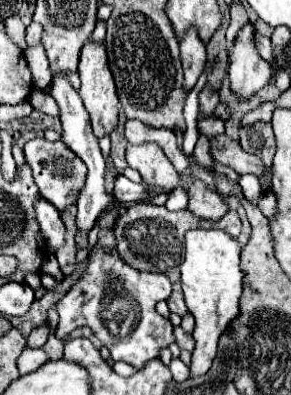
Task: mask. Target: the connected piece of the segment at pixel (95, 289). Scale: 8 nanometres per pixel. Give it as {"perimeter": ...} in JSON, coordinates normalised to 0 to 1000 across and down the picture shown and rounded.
{"perimeter":[[[323,618],[302,638],[302,673],[289,678],[282,699],[192,770],[206,815],[186,851],[220,861],[268,825],[302,825],[378,886],[392,916],[419,911],[488,932],[502,916],[550,906],[550,886],[598,866],[591,820],[529,785],[536,765],[570,759],[584,739],[591,719],[570,699],[447,678],[433,663],[419,663],[399,628],[344,628]]]}

